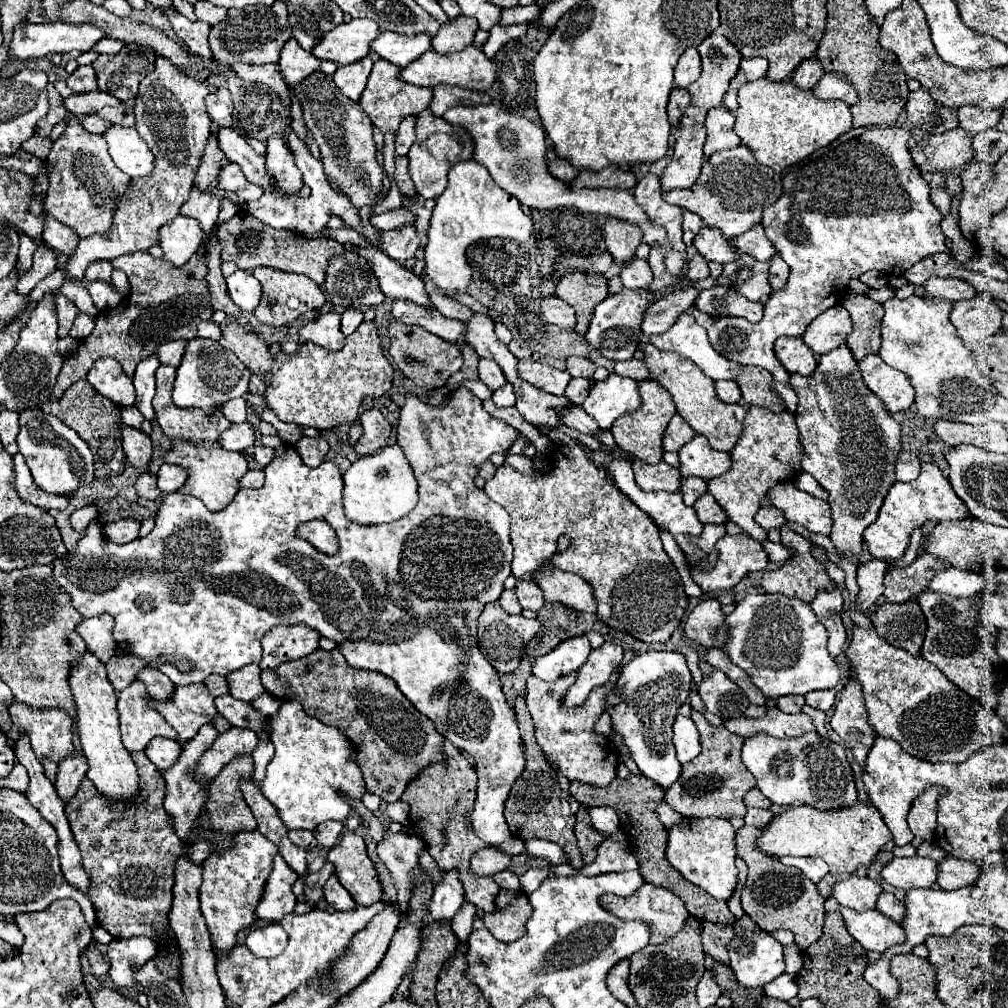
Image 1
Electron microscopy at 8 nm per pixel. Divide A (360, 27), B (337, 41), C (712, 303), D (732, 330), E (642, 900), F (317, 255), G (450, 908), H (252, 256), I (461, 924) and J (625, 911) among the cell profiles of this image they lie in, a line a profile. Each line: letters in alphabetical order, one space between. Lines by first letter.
A B
C
D
E J
F H
G
I

